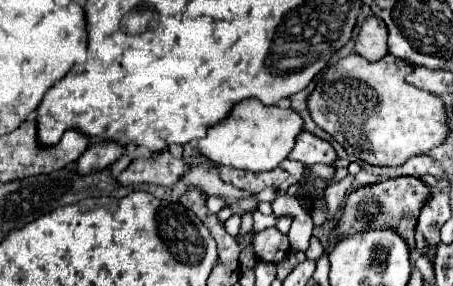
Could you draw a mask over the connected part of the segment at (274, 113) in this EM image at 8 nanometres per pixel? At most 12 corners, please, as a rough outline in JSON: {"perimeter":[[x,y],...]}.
{"perimeter":[[255,98],[197,142],[221,166],[263,172],[295,146],[303,122]]}

